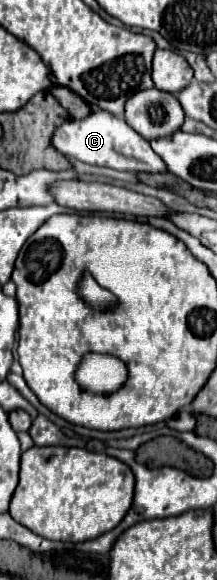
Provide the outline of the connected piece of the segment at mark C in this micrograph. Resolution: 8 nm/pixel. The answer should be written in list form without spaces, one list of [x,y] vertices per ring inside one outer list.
[[[108,111],[90,113],[84,119],[62,123],[60,127],[56,127],[52,135],[52,145],[66,157],[74,157],[88,165],[100,165],[118,171],[150,171],[150,173],[166,171],[166,165],[162,165],[162,159],[152,151],[150,143],[144,137],[138,137],[138,133],[130,125],[126,125],[124,119]]]

